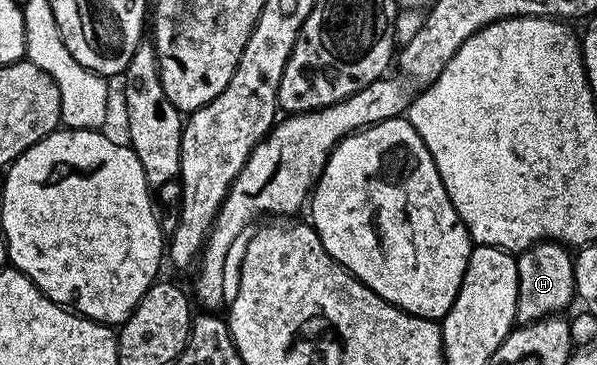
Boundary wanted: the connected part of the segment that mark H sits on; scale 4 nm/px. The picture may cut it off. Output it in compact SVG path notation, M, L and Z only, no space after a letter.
M556 242L533 244L516 257L518 266L518 306L516 323L524 326L556 317L575 300L573 256L566 245Z

